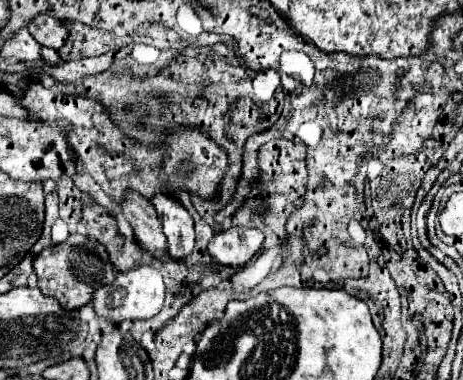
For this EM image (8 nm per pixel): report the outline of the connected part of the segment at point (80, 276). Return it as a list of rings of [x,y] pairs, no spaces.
[[[71,234],[63,244],[43,250],[35,258],[33,266],[35,274],[39,276],[39,290],[47,296],[57,298],[67,310],[79,310],[81,306],[89,304],[93,292],[115,278],[113,264],[109,262],[105,248],[83,234]]]

